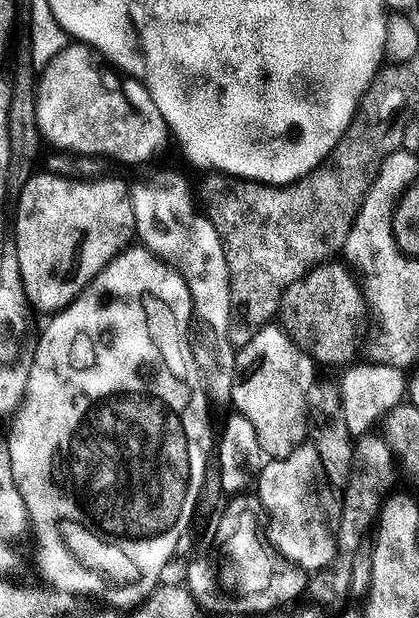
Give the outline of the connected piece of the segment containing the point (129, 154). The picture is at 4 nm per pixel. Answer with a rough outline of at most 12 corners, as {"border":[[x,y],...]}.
{"border":[[69,43],[37,126],[80,156],[144,164],[170,144],[137,80]]}

